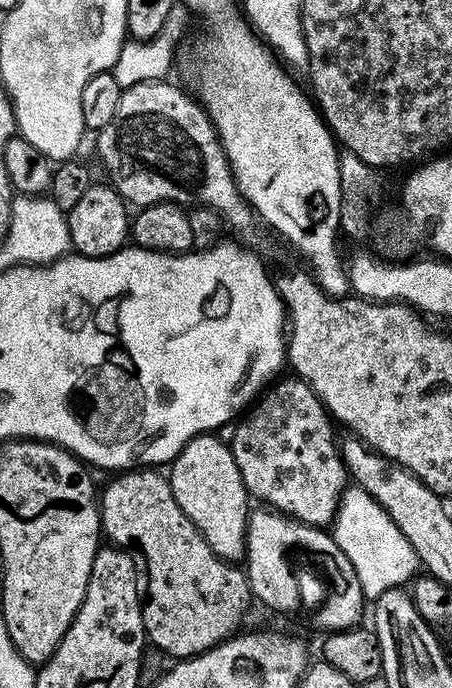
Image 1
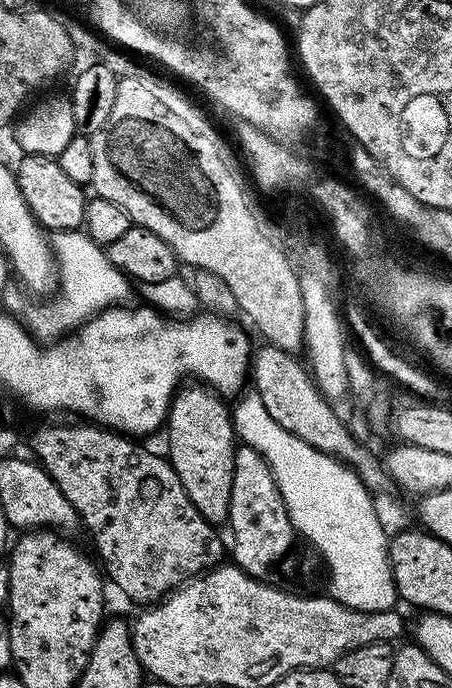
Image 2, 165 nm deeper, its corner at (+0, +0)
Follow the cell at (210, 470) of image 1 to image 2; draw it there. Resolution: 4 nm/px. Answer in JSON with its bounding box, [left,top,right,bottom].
[166,386,238,526]

